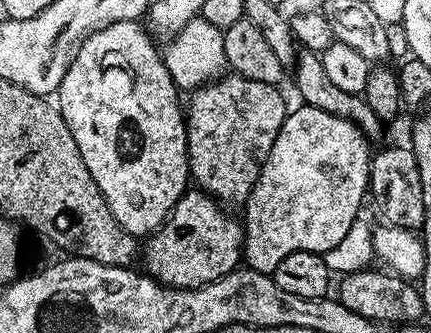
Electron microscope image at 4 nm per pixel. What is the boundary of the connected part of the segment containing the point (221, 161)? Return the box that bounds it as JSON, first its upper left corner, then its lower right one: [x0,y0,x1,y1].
[184,74,288,206]

